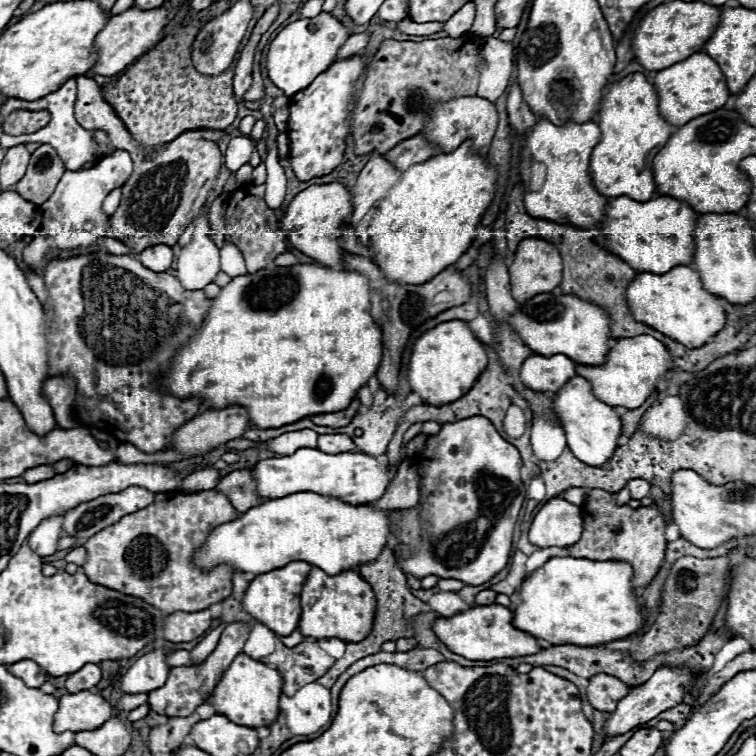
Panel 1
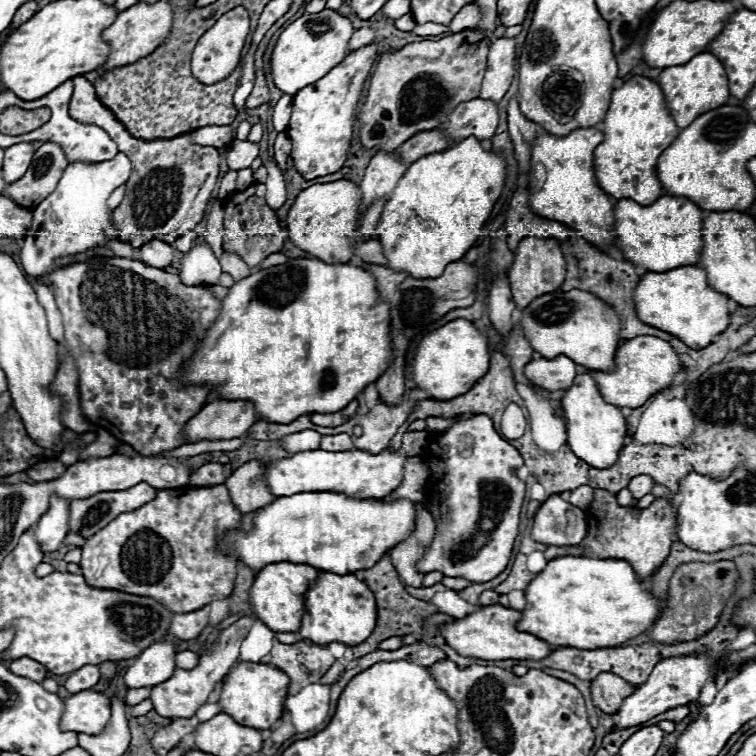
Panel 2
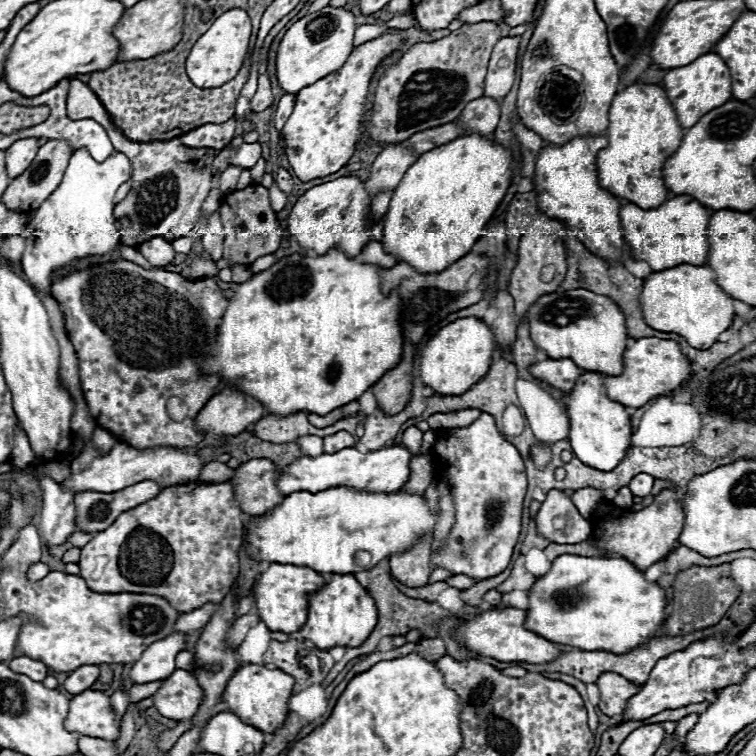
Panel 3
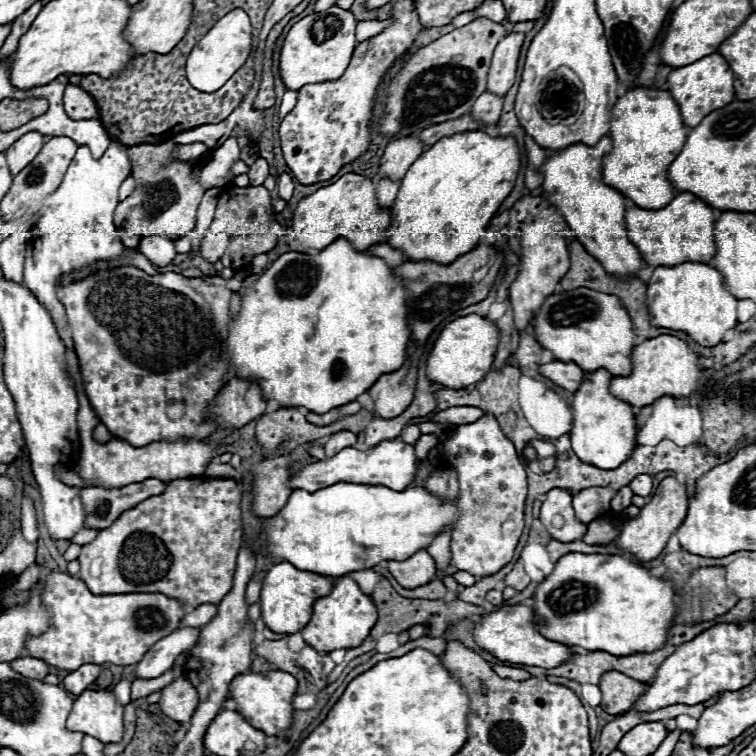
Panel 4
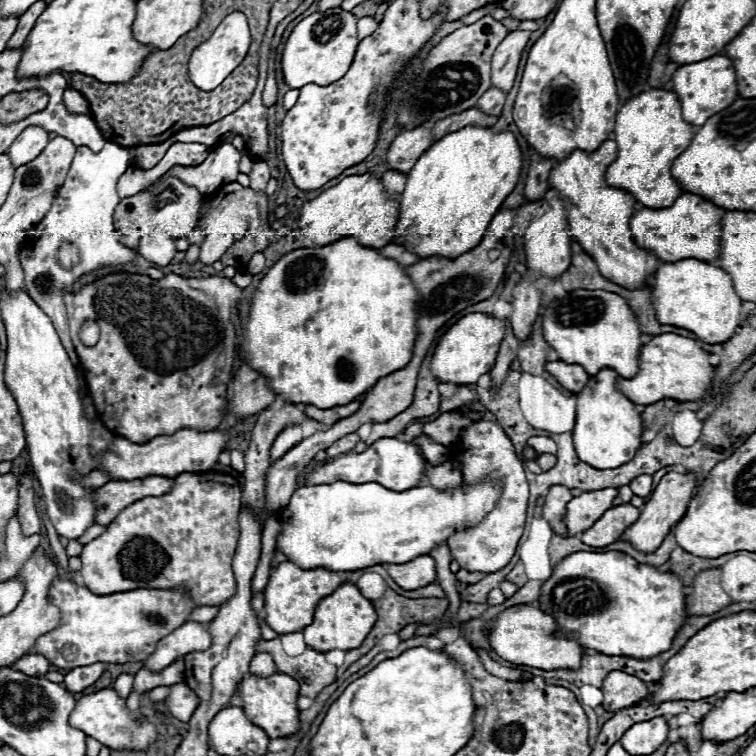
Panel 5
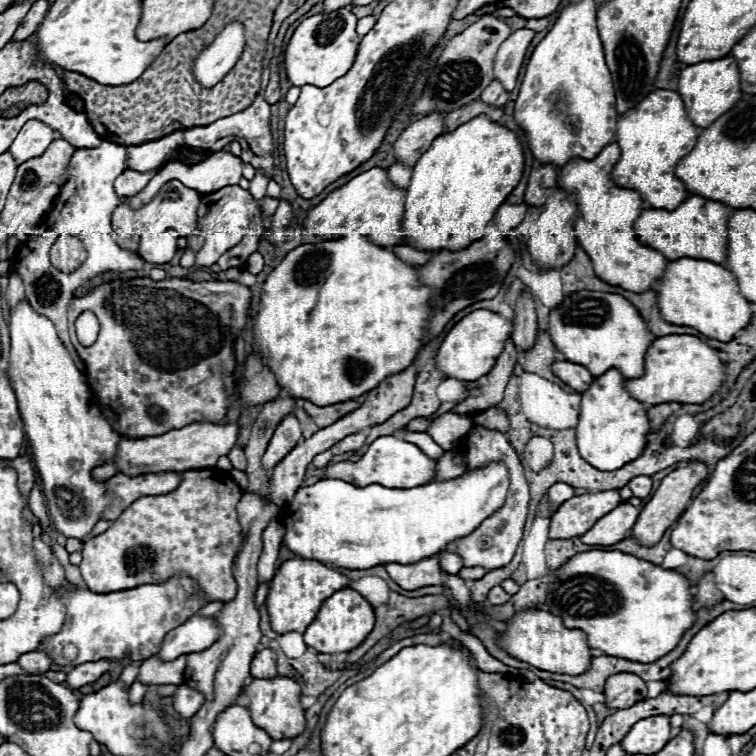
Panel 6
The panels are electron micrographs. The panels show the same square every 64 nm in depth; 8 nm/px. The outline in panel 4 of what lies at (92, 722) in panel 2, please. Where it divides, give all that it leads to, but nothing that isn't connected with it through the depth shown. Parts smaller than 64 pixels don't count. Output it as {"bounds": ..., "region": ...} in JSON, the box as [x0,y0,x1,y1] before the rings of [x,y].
{"bounds":[68,690,124,744],"region":[[[86,690],[82,692],[72,706],[72,712],[68,716],[68,730],[72,732],[82,732],[82,734],[90,734],[94,738],[98,738],[104,744],[116,744],[122,740],[124,736],[124,706],[120,706],[116,702],[114,692],[94,692],[94,690]]]}

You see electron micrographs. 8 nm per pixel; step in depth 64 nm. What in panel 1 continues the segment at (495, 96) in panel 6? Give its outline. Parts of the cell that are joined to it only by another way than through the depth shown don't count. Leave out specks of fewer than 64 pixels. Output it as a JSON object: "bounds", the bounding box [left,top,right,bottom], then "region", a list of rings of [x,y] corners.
{"bounds":[420,96,498,152],"region":[[[464,96],[464,98],[448,100],[444,104],[436,104],[432,110],[432,118],[428,120],[426,128],[420,130],[420,134],[426,136],[432,144],[436,144],[440,148],[440,152],[450,152],[468,138],[472,138],[472,142],[474,142],[472,148],[476,152],[482,152],[484,146],[488,146],[492,142],[496,124],[498,124],[498,112],[492,102],[488,102],[480,96]]]}

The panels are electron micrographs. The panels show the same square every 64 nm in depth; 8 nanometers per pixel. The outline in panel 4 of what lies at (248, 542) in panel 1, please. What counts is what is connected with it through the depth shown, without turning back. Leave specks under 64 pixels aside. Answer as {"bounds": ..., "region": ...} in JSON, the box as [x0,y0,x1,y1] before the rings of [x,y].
{"bounds":[260,482,460,576],"region":[[[336,482],[316,492],[294,490],[288,498],[288,504],[276,516],[268,518],[262,524],[260,550],[268,556],[276,556],[294,564],[298,570],[320,572],[326,576],[344,576],[348,572],[372,568],[384,560],[410,558],[414,550],[426,550],[430,542],[442,532],[442,528],[454,526],[458,518],[460,518],[458,500],[454,500],[452,504],[444,502],[442,498],[430,494],[422,486],[396,492],[384,486]]]}

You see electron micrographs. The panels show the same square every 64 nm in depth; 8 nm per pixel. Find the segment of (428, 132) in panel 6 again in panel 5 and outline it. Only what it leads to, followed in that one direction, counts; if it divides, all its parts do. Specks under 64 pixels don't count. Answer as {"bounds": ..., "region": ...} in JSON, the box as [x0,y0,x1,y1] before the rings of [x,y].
{"bounds":[388,122,434,172],"region":[[[424,122],[422,126],[404,130],[400,136],[396,136],[396,140],[390,144],[388,150],[388,168],[408,172],[420,158],[420,154],[426,152],[434,142],[434,134],[430,134],[432,128],[434,122]]]}

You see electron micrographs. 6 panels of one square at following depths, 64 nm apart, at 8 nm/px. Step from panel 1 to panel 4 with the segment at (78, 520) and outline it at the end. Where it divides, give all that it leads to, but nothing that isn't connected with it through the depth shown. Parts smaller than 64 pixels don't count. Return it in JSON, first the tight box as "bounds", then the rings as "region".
{"bounds":[80,478,166,528],"region":[[[148,478],[122,488],[82,488],[80,498],[86,510],[86,528],[108,528],[118,514],[134,508],[150,496],[158,496],[166,490],[166,484],[158,478]]]}

